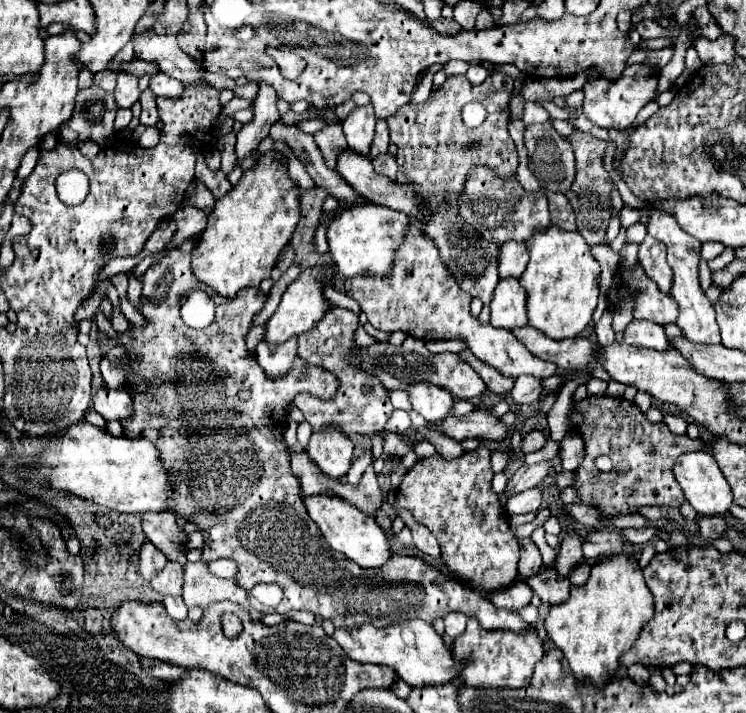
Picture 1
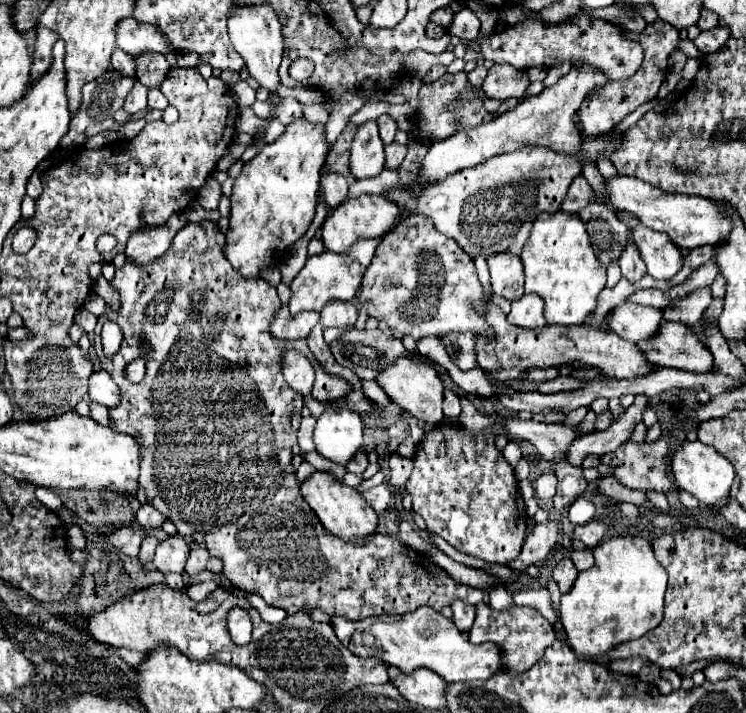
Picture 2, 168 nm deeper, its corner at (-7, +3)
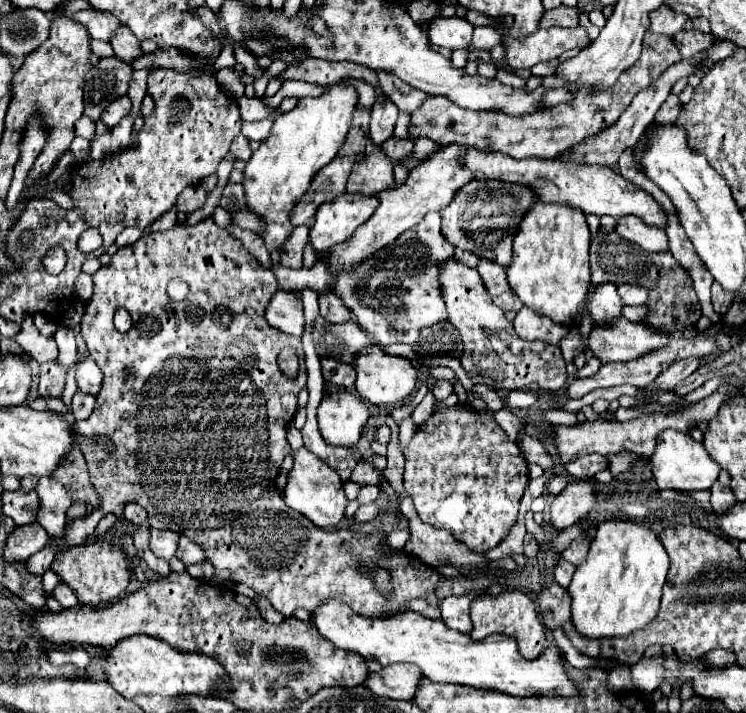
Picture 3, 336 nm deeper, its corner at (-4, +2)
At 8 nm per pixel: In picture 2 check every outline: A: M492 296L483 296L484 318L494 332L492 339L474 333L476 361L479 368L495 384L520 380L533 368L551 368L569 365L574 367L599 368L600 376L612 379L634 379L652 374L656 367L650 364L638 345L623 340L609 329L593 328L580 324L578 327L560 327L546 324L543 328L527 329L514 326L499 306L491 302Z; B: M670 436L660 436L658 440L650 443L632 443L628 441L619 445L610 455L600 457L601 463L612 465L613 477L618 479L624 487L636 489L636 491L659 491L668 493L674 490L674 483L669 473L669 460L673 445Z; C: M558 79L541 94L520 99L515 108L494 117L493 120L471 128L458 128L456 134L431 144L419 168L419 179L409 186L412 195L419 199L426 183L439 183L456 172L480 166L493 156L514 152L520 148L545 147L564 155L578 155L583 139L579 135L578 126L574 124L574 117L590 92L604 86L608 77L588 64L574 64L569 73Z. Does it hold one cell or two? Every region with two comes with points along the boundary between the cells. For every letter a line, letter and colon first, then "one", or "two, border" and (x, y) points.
A: one
B: one
C: one

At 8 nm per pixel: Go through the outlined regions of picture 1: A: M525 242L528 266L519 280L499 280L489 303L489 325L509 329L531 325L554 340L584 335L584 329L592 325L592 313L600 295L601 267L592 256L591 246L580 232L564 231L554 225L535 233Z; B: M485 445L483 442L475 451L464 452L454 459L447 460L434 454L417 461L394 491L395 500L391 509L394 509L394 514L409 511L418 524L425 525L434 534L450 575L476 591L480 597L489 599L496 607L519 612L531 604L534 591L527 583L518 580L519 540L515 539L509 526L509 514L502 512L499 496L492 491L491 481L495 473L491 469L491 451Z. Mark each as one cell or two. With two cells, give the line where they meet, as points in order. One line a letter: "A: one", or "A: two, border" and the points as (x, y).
A: two, border (519, 280), (519, 284), (525, 291), (528, 324)
B: two, border (517, 580), (507, 589), (494, 592), (489, 598)

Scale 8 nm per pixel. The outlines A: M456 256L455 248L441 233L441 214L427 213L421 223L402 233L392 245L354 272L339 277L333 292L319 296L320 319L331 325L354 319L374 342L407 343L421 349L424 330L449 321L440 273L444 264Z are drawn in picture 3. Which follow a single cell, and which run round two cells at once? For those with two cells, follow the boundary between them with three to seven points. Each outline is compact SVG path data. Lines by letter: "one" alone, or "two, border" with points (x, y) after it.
A: two, border (333, 291), (344, 305), (354, 318)

